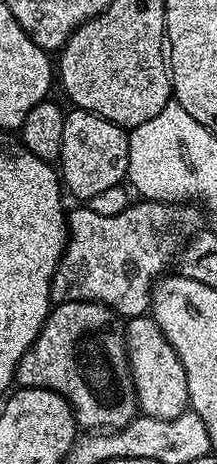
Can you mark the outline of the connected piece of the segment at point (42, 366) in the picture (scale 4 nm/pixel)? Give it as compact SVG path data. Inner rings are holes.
M60 302L51 309L36 340L24 352L18 365L16 382L19 387L44 388L64 396L74 410L74 419L86 432L119 430L133 421L139 413L138 397L130 375L130 361L126 355L126 335L123 319L109 306L99 302Z

